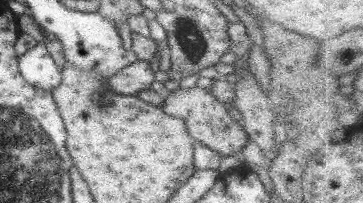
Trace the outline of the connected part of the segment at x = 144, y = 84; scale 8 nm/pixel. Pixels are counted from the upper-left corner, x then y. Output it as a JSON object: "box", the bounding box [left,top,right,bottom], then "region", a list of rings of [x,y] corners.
{"box":[107,61,155,96],"region":[[[135,61],[123,67],[115,76],[111,76],[107,85],[111,91],[119,95],[136,96],[151,88],[155,81],[155,73],[150,62]]]}

